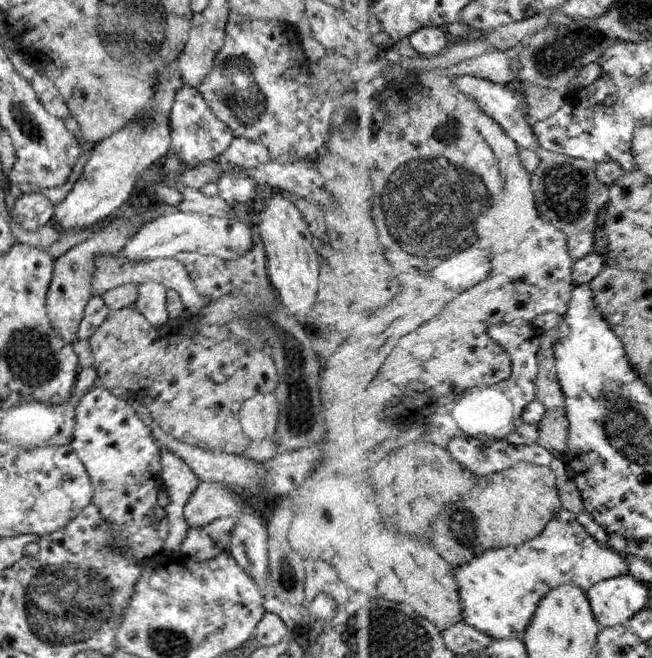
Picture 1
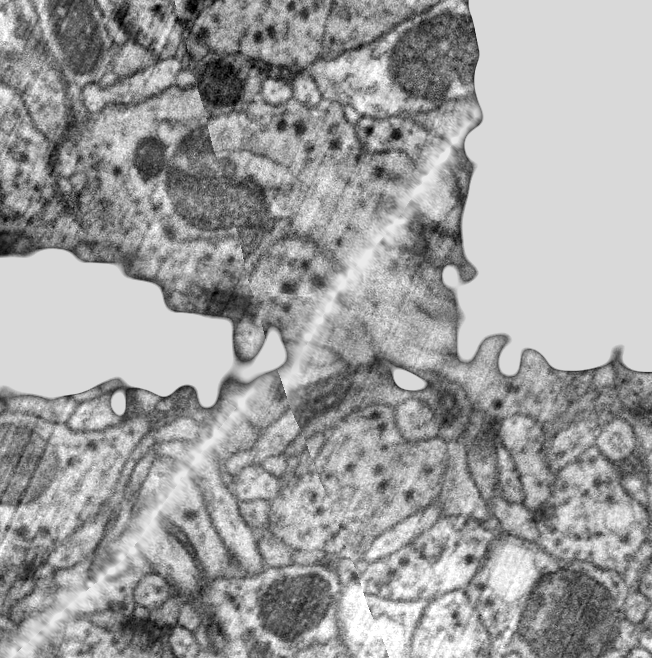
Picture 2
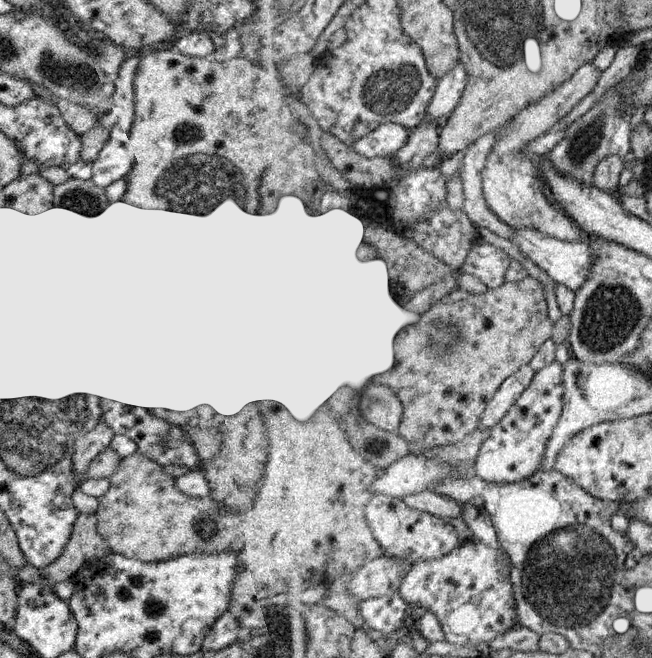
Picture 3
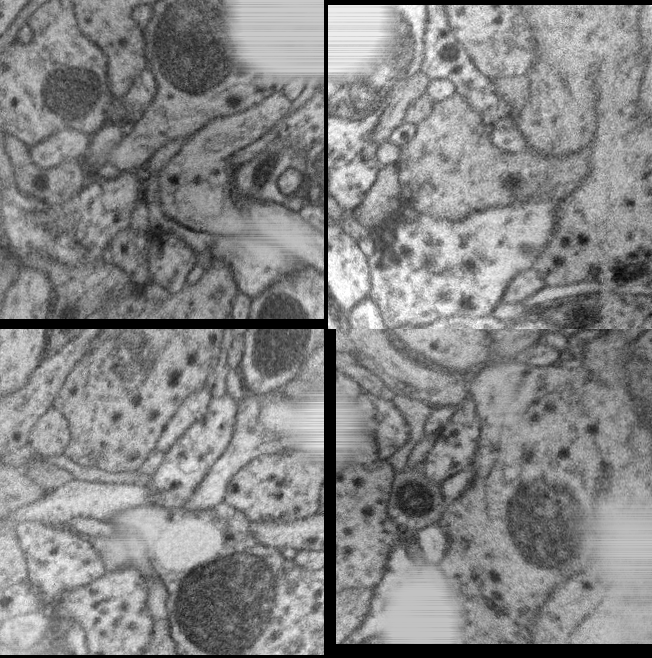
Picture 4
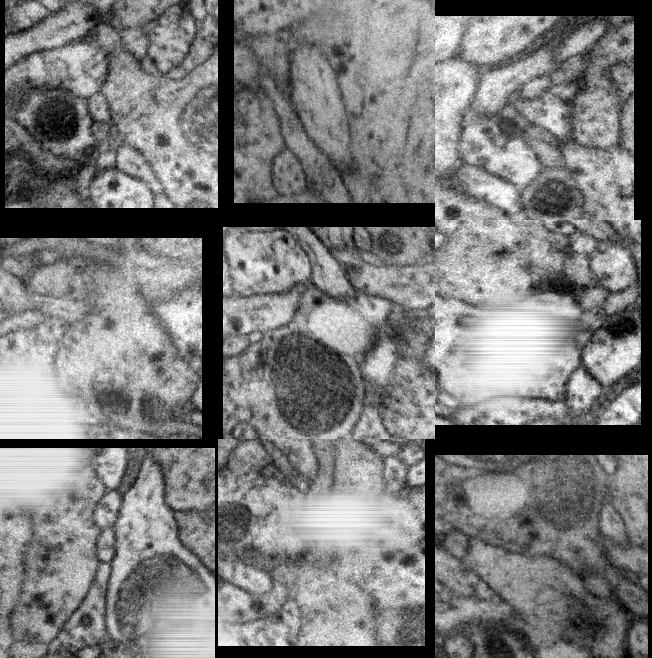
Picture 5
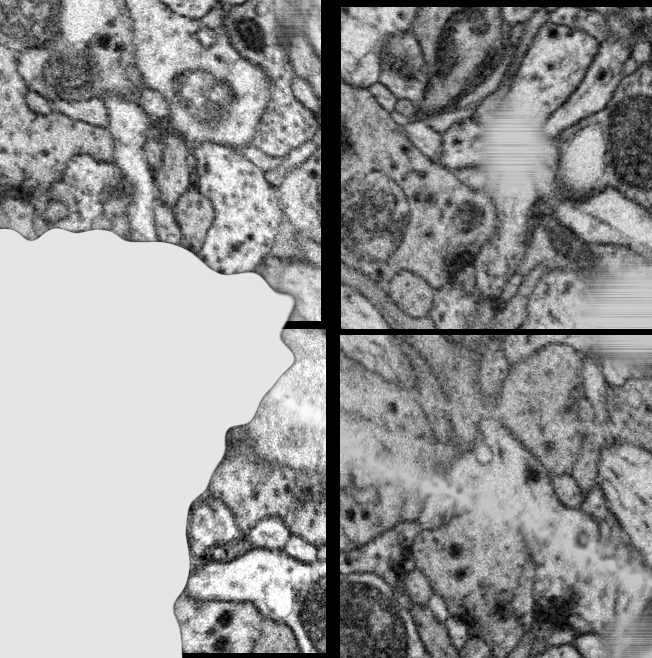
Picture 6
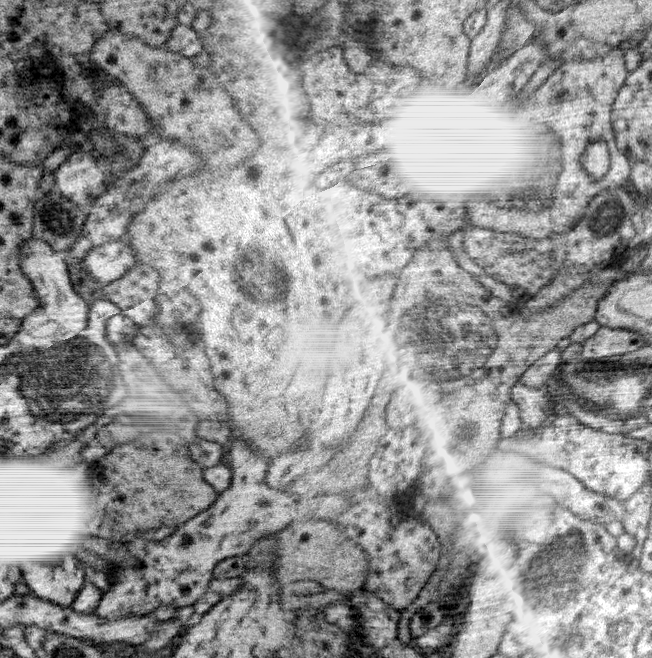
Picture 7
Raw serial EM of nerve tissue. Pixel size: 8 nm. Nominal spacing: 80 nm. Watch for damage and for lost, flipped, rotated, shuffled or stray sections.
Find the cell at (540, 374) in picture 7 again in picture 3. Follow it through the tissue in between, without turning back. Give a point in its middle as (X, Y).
(508, 396)

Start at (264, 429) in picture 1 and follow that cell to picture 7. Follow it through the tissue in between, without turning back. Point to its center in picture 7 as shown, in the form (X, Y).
(404, 409)

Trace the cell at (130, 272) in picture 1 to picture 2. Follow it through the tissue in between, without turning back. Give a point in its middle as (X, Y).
(274, 443)

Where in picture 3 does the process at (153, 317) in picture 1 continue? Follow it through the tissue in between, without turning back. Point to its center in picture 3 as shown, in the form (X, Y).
(490, 263)

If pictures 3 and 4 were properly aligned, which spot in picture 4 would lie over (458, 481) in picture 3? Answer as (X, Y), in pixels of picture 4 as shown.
(119, 509)

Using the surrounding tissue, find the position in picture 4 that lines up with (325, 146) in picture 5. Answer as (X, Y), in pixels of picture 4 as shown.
(5, 399)

